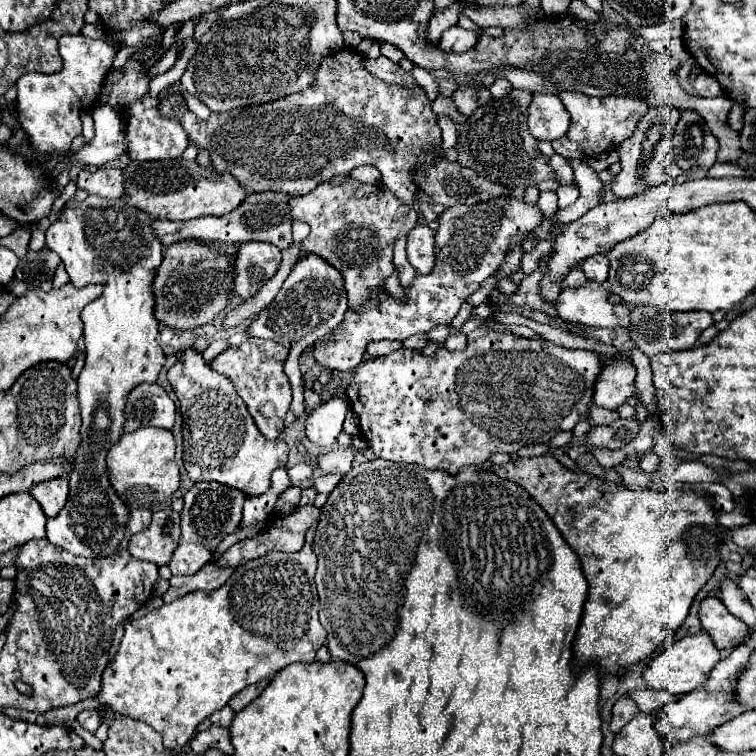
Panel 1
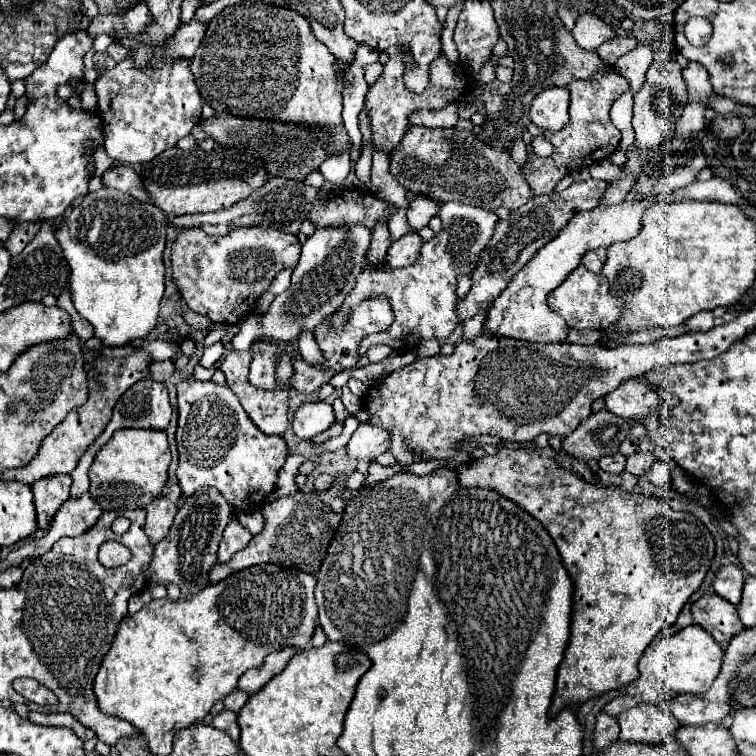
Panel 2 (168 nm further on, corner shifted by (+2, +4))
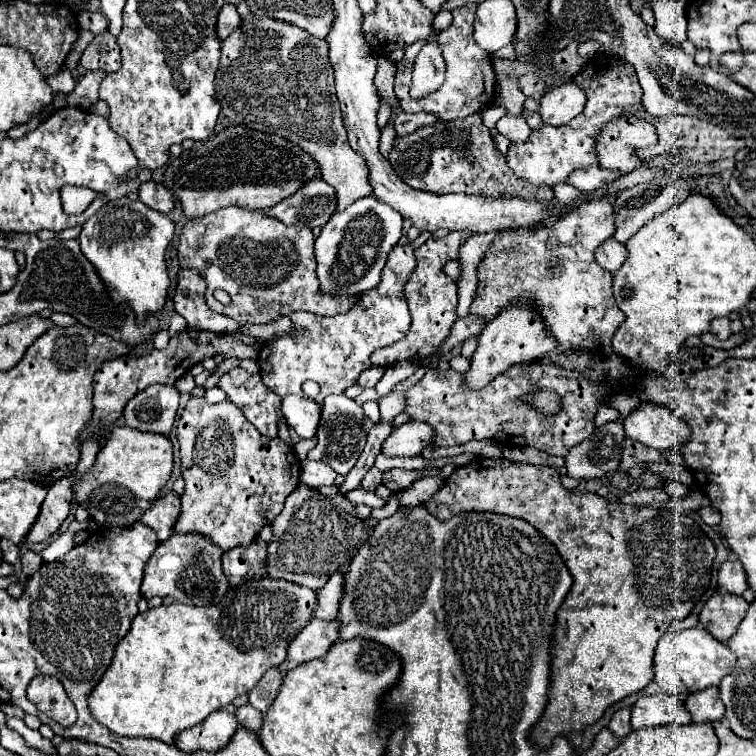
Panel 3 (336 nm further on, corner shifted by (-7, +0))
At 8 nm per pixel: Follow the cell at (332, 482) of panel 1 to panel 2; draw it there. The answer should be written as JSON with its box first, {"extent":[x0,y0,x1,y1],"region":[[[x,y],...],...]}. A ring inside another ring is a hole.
{"extent":[344,471,364,491],"region":[[[352,471],[352,473],[346,473],[346,485],[344,485],[344,491],[352,491],[352,489],[358,489],[362,487],[364,483],[364,475],[358,473],[358,471]]]}

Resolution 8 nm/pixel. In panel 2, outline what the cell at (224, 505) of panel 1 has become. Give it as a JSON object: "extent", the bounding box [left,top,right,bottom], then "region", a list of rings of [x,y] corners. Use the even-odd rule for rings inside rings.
{"extent":[146,487,234,595],"region":[[[206,487],[194,493],[194,497],[186,497],[178,507],[170,535],[158,545],[154,545],[154,555],[146,571],[148,581],[160,585],[176,583],[184,595],[192,595],[204,589],[208,585],[208,571],[218,561],[216,551],[222,533],[234,517],[234,509],[230,509],[230,503],[216,489]]]}

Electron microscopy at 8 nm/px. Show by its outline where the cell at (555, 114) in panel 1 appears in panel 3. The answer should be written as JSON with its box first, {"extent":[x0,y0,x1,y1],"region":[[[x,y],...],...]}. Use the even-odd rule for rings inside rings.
{"extent":[541,81,585,125],"region":[[[573,81],[549,89],[541,99],[541,117],[547,125],[567,125],[585,109],[585,91]]]}

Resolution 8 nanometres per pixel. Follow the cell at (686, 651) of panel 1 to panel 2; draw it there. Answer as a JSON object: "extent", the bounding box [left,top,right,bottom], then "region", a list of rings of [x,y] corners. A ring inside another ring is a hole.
{"extent":[648,625,724,693],"region":[[[690,625],[662,639],[648,655],[648,671],[676,693],[704,693],[716,681],[724,649],[700,625]]]}

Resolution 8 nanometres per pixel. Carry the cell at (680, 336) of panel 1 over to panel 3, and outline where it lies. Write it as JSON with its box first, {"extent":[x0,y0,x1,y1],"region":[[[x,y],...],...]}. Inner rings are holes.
{"extent":[711,317,733,341],"region":[[[721,317],[721,319],[715,319],[711,323],[711,333],[719,339],[719,341],[725,341],[729,339],[729,335],[733,333],[731,331],[731,319],[729,317]]]}

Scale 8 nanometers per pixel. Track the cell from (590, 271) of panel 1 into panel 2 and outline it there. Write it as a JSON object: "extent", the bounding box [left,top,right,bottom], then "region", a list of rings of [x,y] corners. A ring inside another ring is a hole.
{"extent":[582,249,606,271],"region":[[[596,249],[596,251],[590,251],[584,255],[582,265],[590,271],[602,271],[604,261],[606,261],[606,249]]]}

